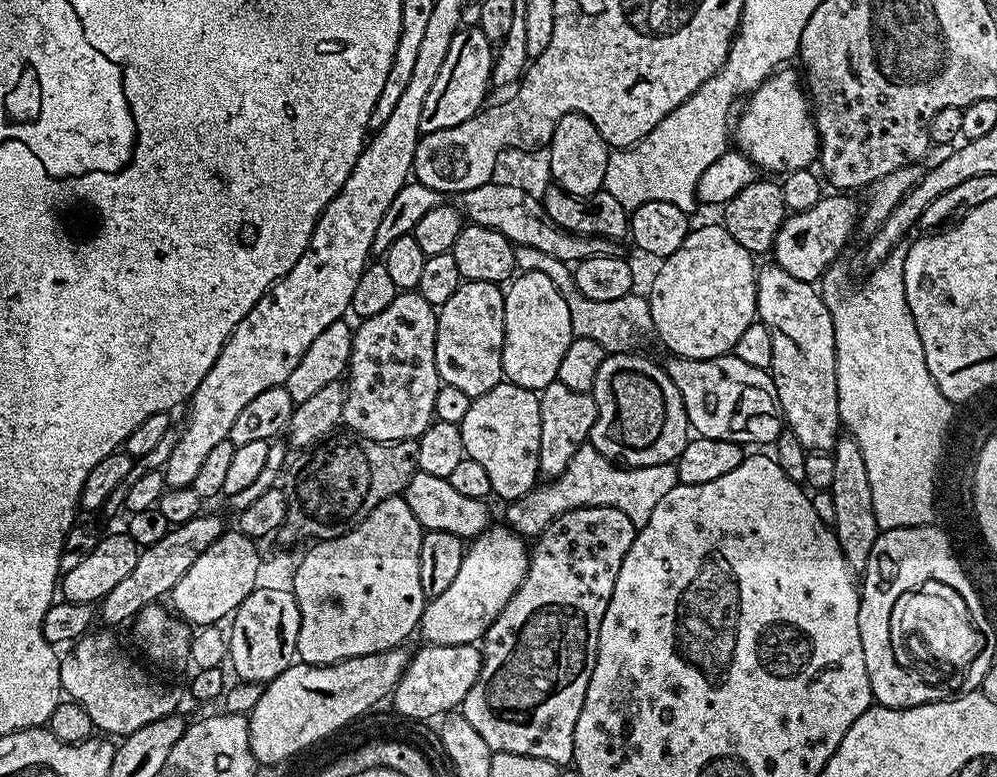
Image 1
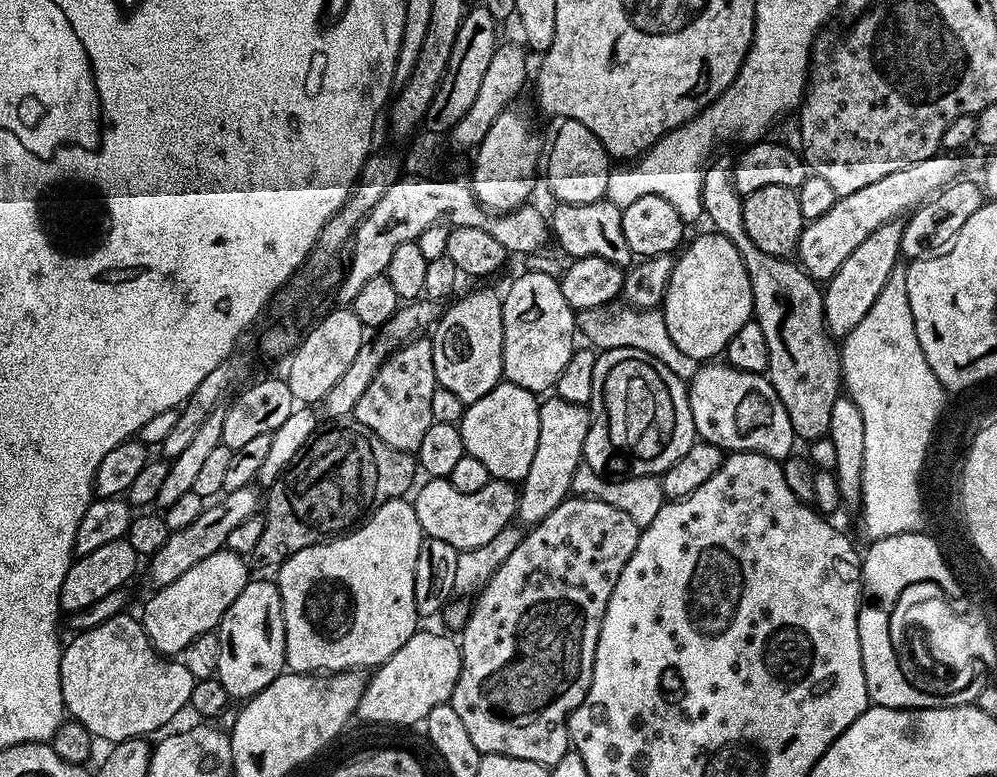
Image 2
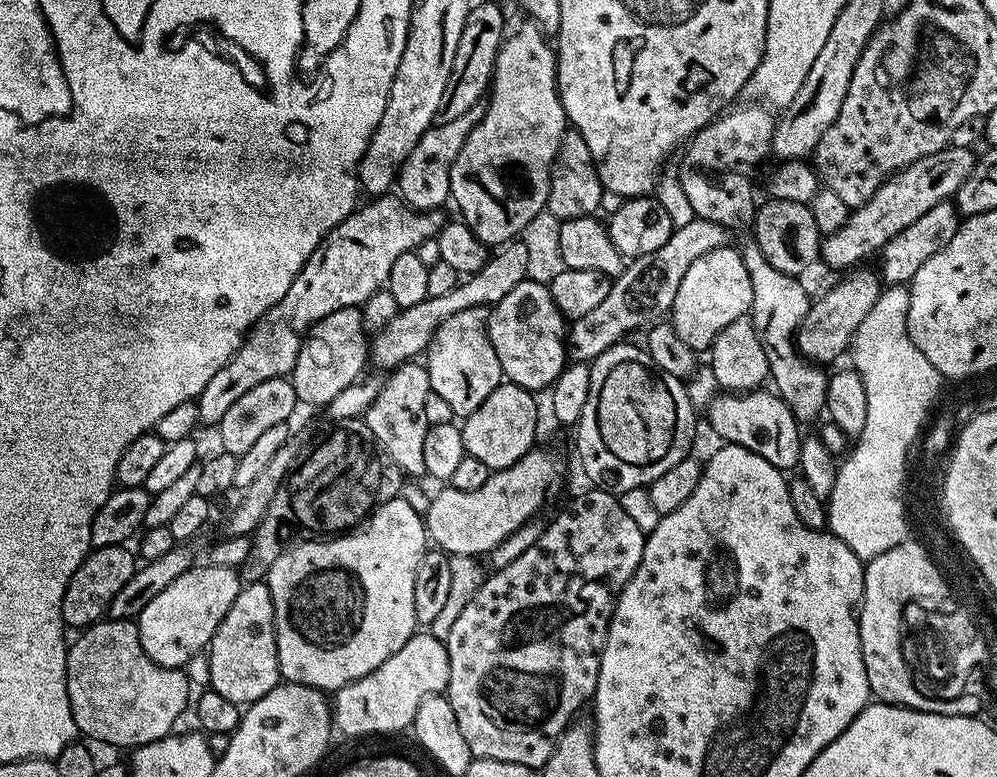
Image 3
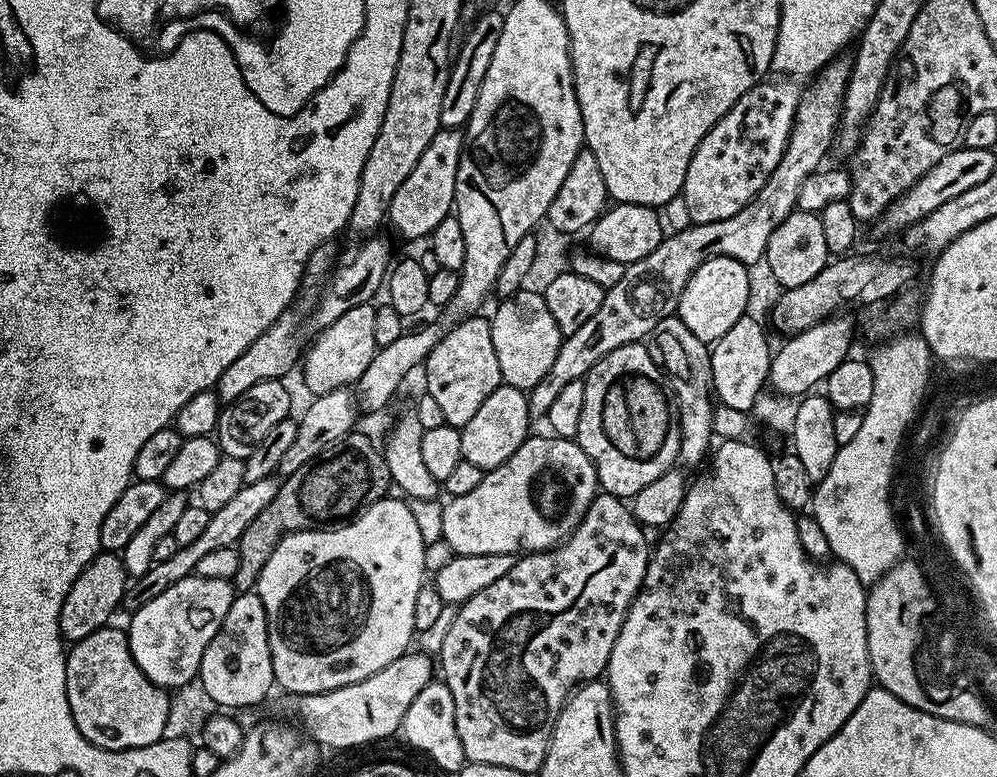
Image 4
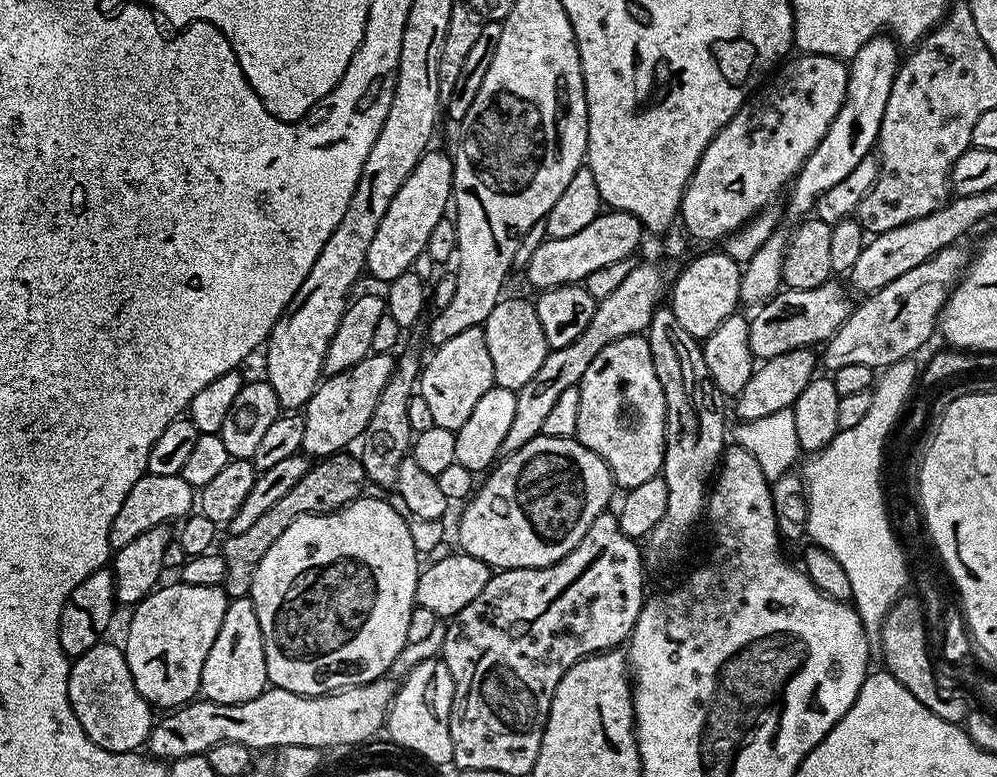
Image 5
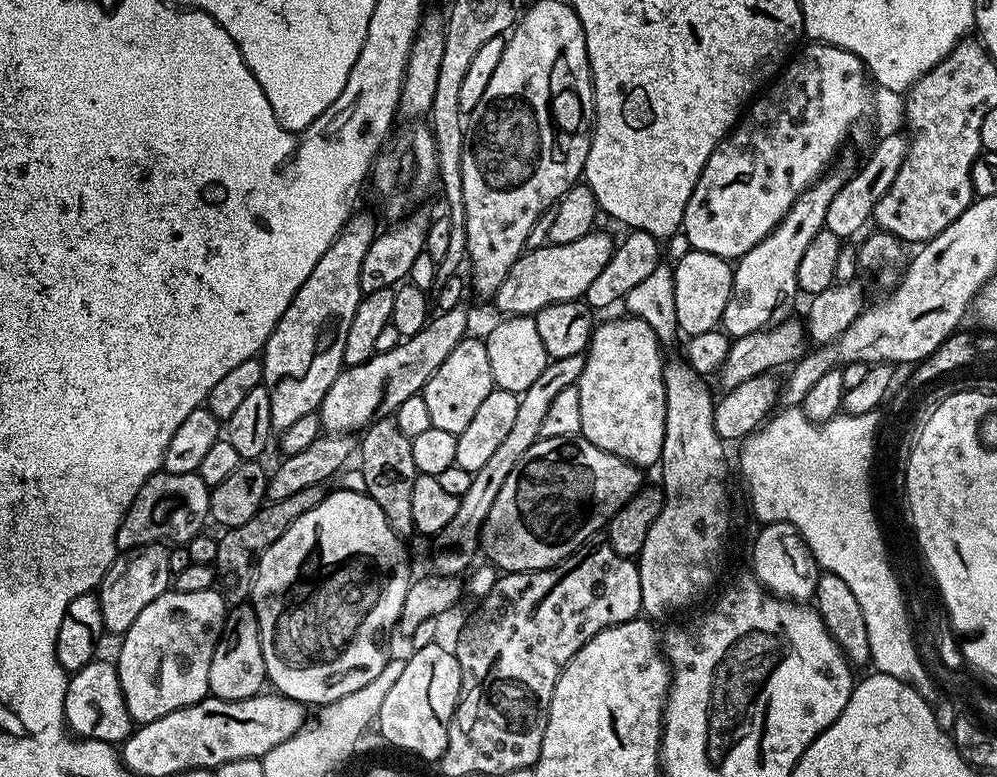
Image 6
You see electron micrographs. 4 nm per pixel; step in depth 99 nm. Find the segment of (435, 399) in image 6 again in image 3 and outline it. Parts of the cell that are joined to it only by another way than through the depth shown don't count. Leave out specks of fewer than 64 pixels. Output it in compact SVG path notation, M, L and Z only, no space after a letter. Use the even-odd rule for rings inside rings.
M489 309L462 310L462 314L454 314L454 318L444 322L428 347L426 367L433 392L448 403L453 417L474 414L474 410L478 410L504 380L504 371L492 341Z

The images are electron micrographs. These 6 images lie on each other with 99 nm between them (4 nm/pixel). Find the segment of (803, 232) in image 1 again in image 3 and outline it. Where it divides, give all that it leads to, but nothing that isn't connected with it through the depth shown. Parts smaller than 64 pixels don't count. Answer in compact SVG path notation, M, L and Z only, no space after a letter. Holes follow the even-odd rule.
M949 146L943 148L941 152L930 154L918 162L906 166L900 172L896 172L861 208L854 208L849 211L848 220L841 229L834 230L833 233L823 237L820 245L820 260L823 263L828 263L832 268L851 270L861 262L867 261L864 260L867 256L873 255L872 257L875 257L886 246L886 242L890 242L890 238L894 238L894 234L902 234L902 230L906 230L906 226L910 226L910 222L922 218L922 214L926 214L926 210L934 210L934 206L938 206L938 202L952 200L955 197L957 190L962 186L962 182L966 182L966 178L970 178L972 172L976 170L978 163L976 154L970 148Z

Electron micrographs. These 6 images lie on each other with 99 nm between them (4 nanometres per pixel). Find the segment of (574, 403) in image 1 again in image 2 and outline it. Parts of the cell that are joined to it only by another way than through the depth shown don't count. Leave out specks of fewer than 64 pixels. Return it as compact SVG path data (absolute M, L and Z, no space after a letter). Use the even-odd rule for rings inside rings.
M557 396L546 399L539 410L538 446L534 450L534 462L530 462L530 470L526 470L526 478L522 481L516 501L515 519L521 520L519 523L524 526L542 522L546 514L554 514L560 503L569 499L574 474L582 466L586 434L589 433L591 411L585 405L568 403Z

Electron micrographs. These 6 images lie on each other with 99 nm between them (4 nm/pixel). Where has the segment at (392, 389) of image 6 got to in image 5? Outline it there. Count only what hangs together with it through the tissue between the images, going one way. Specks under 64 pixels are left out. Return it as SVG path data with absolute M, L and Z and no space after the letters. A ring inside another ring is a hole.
M378 352L369 354L362 362L350 366L350 370L342 370L325 377L317 385L315 394L311 396L304 407L305 433L301 451L310 458L324 459L347 449L349 447L347 444L352 444L355 440L357 443L367 430L367 423L370 422L374 408L378 405L379 395L386 389L386 384L390 382L393 369L393 357L387 352Z

